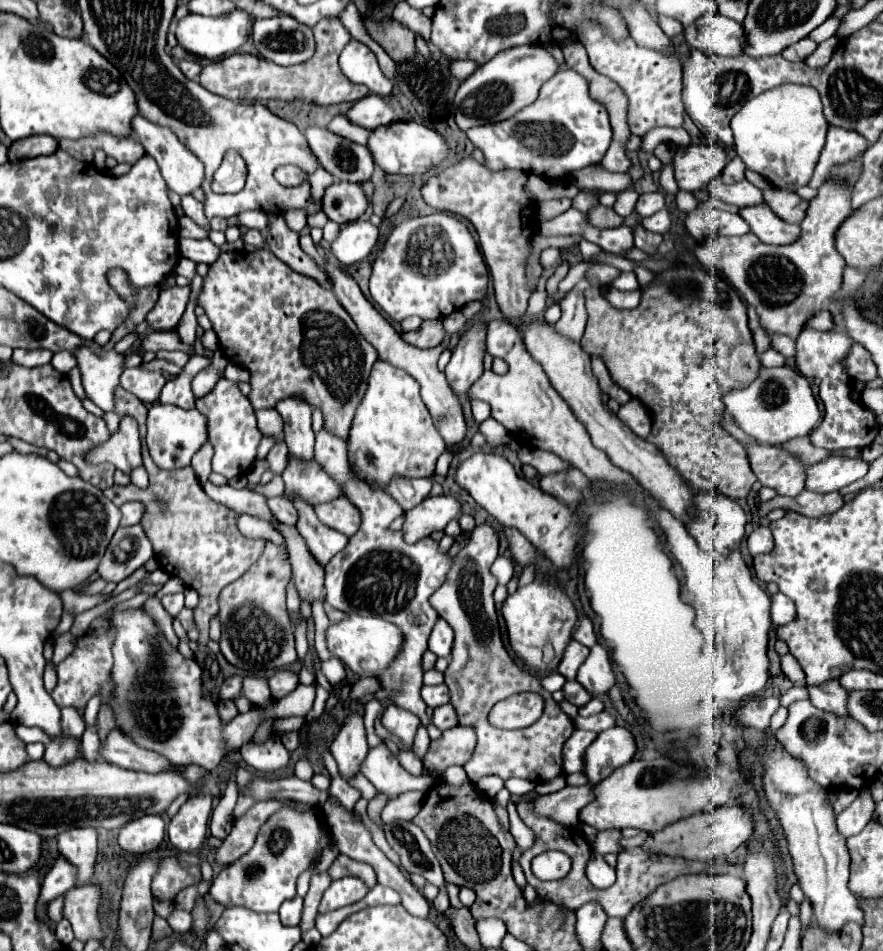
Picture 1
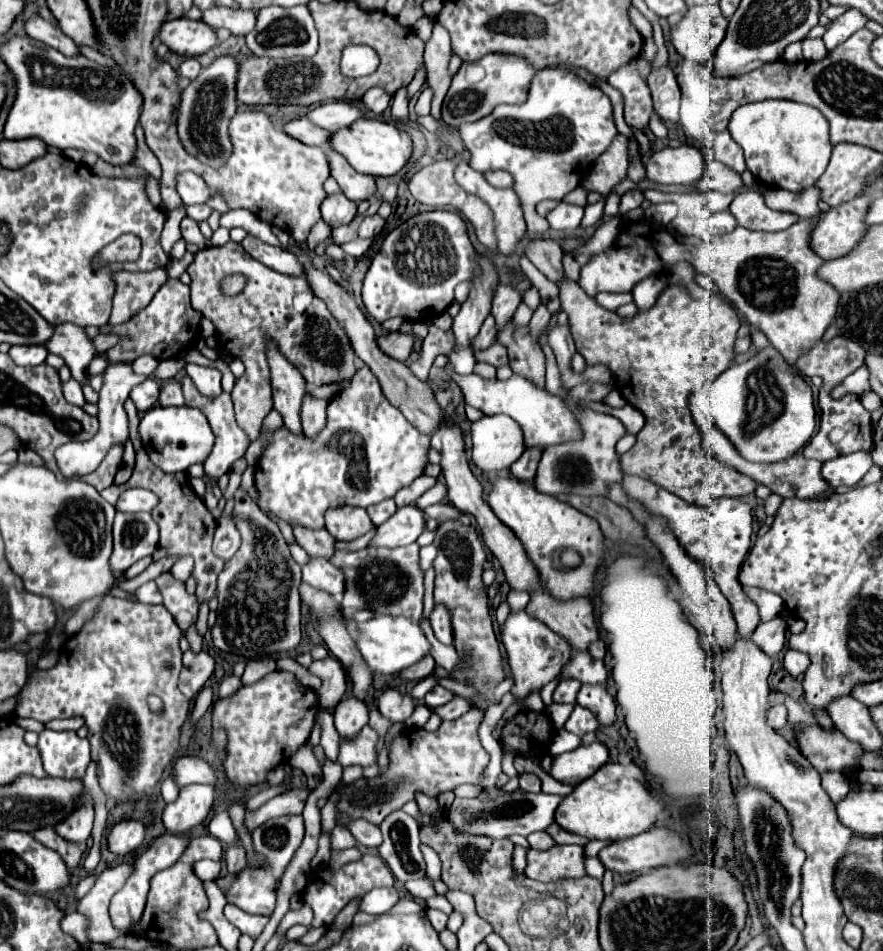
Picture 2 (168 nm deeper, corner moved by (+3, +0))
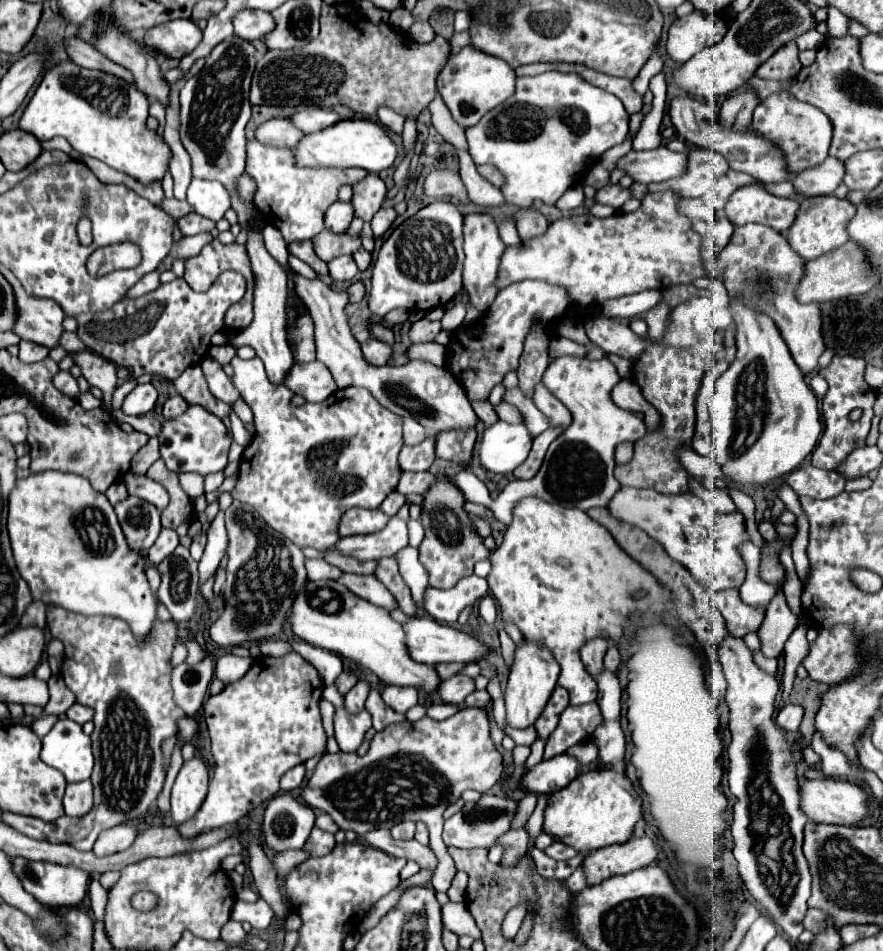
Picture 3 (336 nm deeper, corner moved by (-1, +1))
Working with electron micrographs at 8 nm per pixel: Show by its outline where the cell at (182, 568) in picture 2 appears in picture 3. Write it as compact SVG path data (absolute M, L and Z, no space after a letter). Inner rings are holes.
M197 535L195 539L193 539L193 543L191 543L191 555L193 555L193 559L195 561L199 561L201 559L201 555L203 555L203 549L205 549L205 543L207 543L207 535Z

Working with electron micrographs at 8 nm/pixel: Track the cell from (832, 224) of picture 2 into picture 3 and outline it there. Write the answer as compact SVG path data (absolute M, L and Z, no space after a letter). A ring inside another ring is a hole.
M819 195L803 199L793 225L785 231L785 239L791 245L791 249L797 251L797 255L801 255L805 261L817 259L819 255L829 253L841 247L841 243L849 241L849 237L845 235L845 223L853 217L853 211L855 205L851 205L847 199L837 199L835 195Z

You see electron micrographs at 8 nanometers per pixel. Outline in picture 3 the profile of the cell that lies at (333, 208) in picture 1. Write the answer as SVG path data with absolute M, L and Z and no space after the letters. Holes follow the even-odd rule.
M337 201L325 213L325 229L329 229L331 233L345 233L351 225L351 219L353 219L351 203Z

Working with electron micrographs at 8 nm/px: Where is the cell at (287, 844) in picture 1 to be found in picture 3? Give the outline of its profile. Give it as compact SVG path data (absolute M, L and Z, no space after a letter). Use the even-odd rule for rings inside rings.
M279 793L265 807L263 835L273 851L301 849L315 825L315 813L289 793Z

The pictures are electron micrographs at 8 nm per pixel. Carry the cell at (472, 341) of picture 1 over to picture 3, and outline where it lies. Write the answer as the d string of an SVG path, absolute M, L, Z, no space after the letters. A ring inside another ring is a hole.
M467 213L465 221L463 221L463 235L465 235L465 243L463 243L463 249L465 249L463 287L469 291L471 303L479 311L485 311L497 295L497 287L493 287L493 283L495 283L495 277L497 277L501 253L505 251L505 243L499 237L495 219L487 213Z

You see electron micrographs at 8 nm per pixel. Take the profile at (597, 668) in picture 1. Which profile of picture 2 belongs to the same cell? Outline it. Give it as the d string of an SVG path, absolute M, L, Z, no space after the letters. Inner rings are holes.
M583 684L577 694L577 704L589 708L599 724L615 722L615 698L607 692L605 684Z

